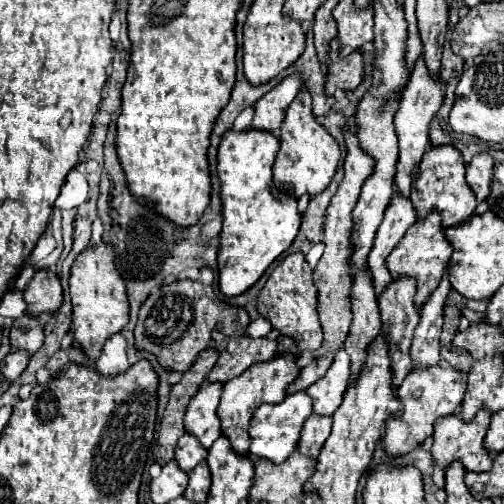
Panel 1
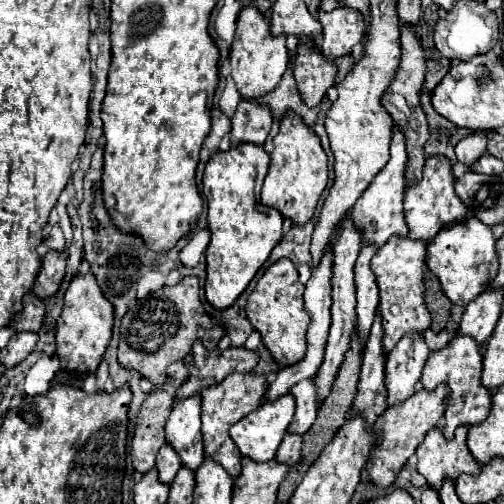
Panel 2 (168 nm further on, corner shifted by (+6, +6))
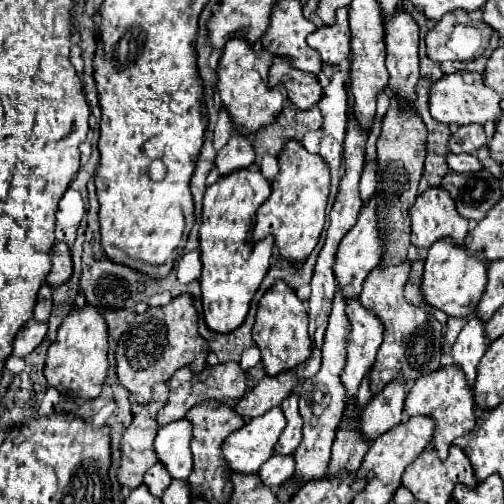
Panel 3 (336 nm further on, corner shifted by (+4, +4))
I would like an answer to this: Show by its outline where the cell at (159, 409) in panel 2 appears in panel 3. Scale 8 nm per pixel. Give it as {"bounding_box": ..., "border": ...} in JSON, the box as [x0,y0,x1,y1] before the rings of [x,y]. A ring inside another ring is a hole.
{"bounding_box":[117,402,159,488],"border":[[[149,402],[139,414],[135,414],[129,428],[121,438],[121,464],[117,470],[117,480],[121,486],[137,488],[143,484],[143,474],[157,462],[153,452],[153,440],[157,434],[155,416],[159,412],[159,402]]]}

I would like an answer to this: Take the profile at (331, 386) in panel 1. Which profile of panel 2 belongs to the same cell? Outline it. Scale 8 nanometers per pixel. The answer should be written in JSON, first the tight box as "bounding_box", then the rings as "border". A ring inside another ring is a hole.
{"bounding_box":[289,376,319,434],"border":[[[311,376],[311,380],[301,380],[299,384],[295,384],[291,388],[295,402],[297,402],[297,412],[295,418],[289,426],[289,432],[297,432],[303,434],[311,428],[311,424],[315,422],[319,404],[317,404],[317,388],[315,388],[315,376]]]}

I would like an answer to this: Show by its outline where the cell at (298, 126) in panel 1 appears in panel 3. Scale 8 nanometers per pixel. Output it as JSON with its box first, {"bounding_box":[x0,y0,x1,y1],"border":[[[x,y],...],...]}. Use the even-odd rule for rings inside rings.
{"bounding_box":[253,142,329,268],"border":[[[287,142],[279,156],[279,174],[273,182],[269,200],[257,210],[257,222],[253,228],[253,240],[261,242],[265,236],[273,236],[279,258],[299,268],[319,242],[319,234],[325,224],[325,206],[329,196],[329,168],[321,156],[307,152],[299,142]]]}

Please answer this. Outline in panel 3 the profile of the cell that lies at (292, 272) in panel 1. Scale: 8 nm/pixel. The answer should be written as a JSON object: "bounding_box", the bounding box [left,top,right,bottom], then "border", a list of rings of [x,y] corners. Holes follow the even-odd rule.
{"bounding_box":[253,280,311,376],"border":[[[281,280],[275,282],[275,286],[269,292],[265,292],[265,296],[261,298],[261,306],[257,310],[257,318],[253,326],[253,340],[255,346],[259,346],[261,350],[263,368],[269,376],[277,376],[281,372],[293,370],[309,360],[311,338],[307,334],[307,310],[285,282]]]}

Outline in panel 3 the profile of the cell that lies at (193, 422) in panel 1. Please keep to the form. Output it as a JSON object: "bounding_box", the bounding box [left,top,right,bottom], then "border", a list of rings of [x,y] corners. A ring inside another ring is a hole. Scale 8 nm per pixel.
{"bounding_box":[153,420,193,480],"border":[[[177,420],[163,426],[153,442],[153,450],[159,462],[167,468],[171,478],[185,480],[191,474],[193,458],[191,458],[191,422]]]}

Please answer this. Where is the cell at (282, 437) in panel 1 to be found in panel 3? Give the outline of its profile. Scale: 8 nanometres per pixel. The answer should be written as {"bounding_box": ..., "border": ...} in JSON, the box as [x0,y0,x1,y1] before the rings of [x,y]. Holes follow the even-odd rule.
{"bounding_box":[221,408,283,474],"border":[[[273,408],[263,416],[251,418],[243,428],[227,436],[221,450],[229,472],[257,474],[261,464],[273,456],[273,446],[277,444],[283,428],[283,412]]]}

